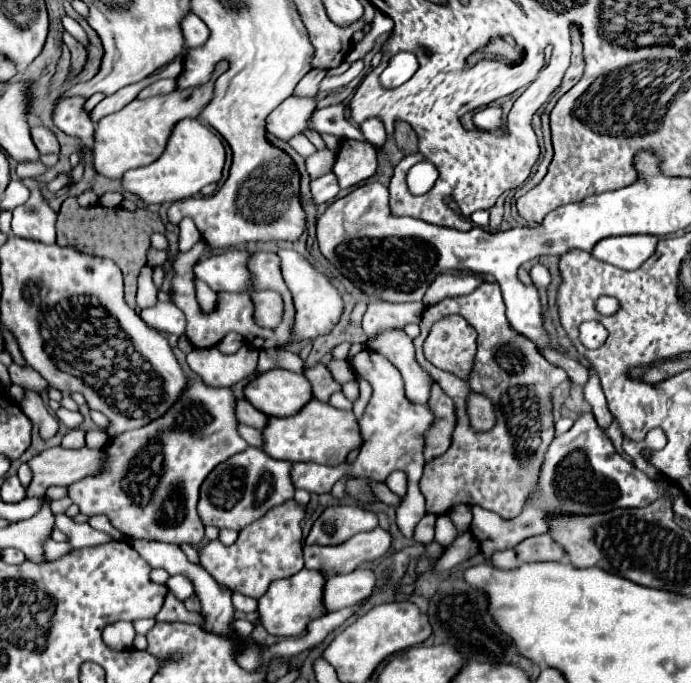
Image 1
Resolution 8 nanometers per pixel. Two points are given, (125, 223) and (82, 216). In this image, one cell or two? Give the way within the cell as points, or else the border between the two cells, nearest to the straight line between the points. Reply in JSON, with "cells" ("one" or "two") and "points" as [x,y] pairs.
{"cells":"one","points":[[104,220]]}

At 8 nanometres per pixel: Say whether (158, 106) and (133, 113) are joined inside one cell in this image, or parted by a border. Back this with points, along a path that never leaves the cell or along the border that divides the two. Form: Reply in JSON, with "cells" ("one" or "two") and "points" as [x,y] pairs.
{"cells":"one","points":[[145,111]]}

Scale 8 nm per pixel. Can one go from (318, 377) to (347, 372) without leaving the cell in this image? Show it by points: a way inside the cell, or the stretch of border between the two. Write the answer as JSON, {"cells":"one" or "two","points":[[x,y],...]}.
{"cells":"two","points":[[327,364],[327,367],[330,367],[331,373],[334,375],[334,378],[338,380],[340,384],[342,384]]}

